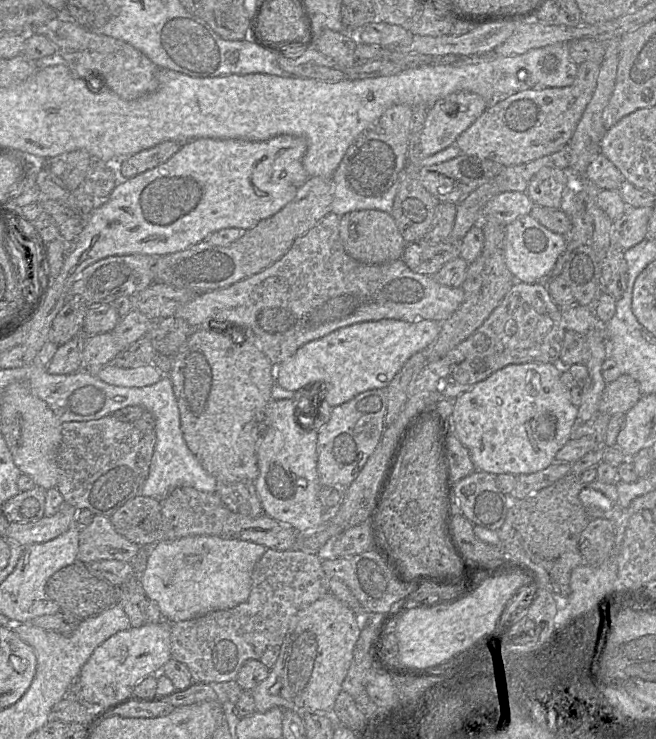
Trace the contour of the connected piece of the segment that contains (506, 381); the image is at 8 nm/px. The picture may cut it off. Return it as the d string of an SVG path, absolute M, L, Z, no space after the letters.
M550 363L511 364L470 387L453 402L448 426L469 451L476 471L494 476L526 475L541 471L555 461L555 455L571 439L578 408L571 402L570 389L560 380L562 367Z

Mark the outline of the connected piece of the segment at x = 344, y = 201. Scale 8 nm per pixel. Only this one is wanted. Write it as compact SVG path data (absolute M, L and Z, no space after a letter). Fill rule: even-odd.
M404 169L400 172L397 180L383 194L379 196L362 196L354 192L344 180L343 175L334 173L333 181L333 200L331 212L338 216L358 210L380 210L391 214L394 198L398 188L404 179Z

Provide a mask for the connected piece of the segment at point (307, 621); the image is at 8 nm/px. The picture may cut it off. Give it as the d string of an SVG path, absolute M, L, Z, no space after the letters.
M330 592L300 610L290 620L280 653L268 677L251 690L256 712L273 707L300 715L330 713L353 660L362 618Z

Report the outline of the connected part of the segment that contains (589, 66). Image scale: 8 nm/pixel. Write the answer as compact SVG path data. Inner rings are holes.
M585 61L578 65L575 81L570 86L543 89L527 89L489 103L488 108L456 139L462 154L488 159L503 166L524 164L564 148L590 102L597 85L601 64Z

